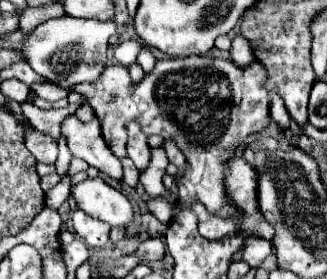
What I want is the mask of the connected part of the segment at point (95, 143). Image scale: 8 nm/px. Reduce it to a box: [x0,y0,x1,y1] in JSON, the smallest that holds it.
[61,113,121,181]

